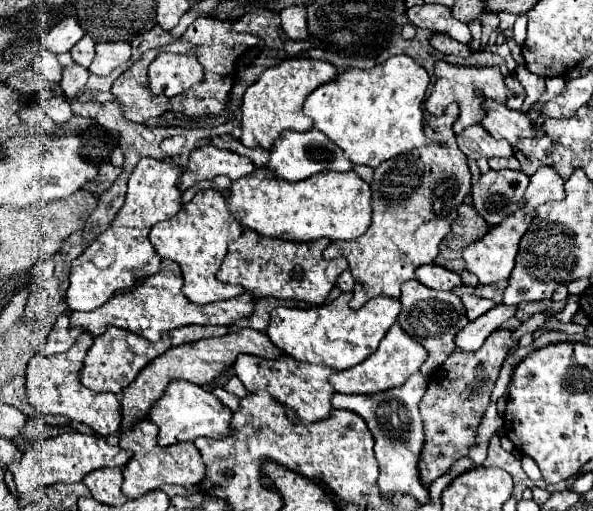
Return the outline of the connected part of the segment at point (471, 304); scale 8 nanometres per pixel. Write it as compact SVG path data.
M463 294L461 300L463 300L463 304L465 304L465 310L467 310L467 318L469 318L469 320L479 318L481 314L489 312L489 310L495 306L493 300L479 298L479 296L473 296L473 294Z

